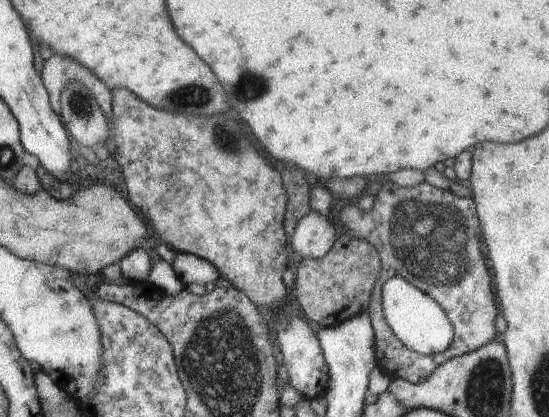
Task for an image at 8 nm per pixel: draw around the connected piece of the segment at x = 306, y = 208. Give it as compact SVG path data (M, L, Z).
M286 166L281 171L282 185L286 192L286 211L284 216L284 233L291 236L298 220L311 211L309 183L305 179L305 172L297 167Z

